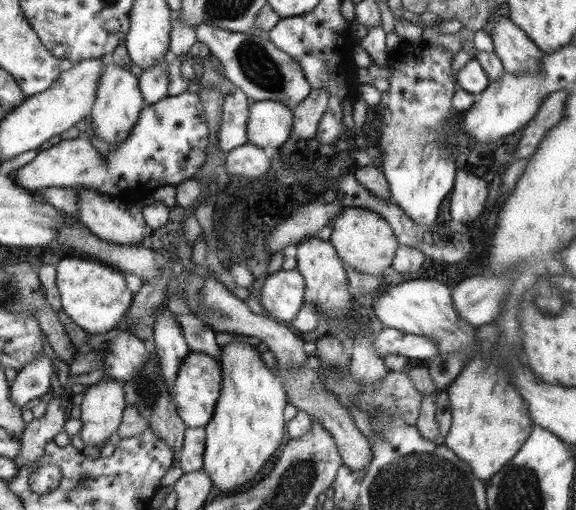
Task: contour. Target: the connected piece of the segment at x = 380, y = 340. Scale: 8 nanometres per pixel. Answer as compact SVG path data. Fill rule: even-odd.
M385 327L374 338L374 350L383 359L388 354L398 354L424 361L438 352L438 344L428 336L407 334L402 330Z

